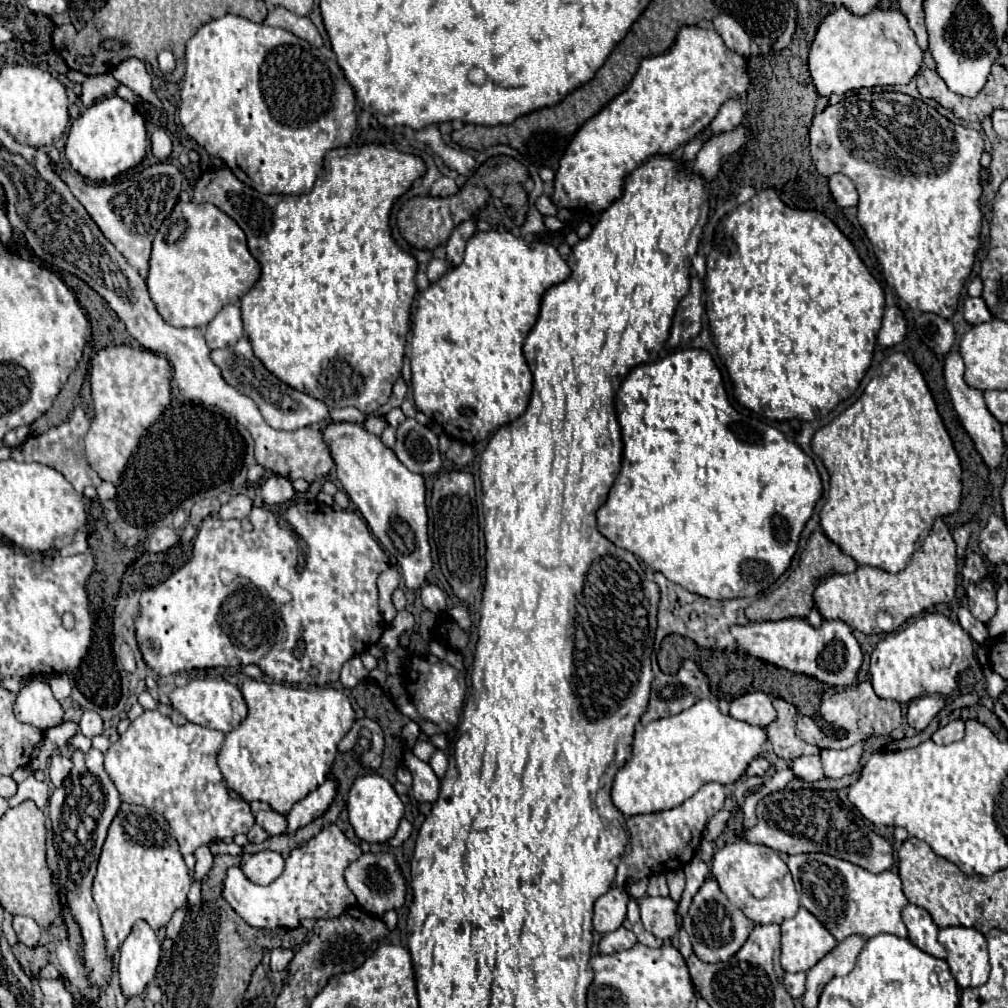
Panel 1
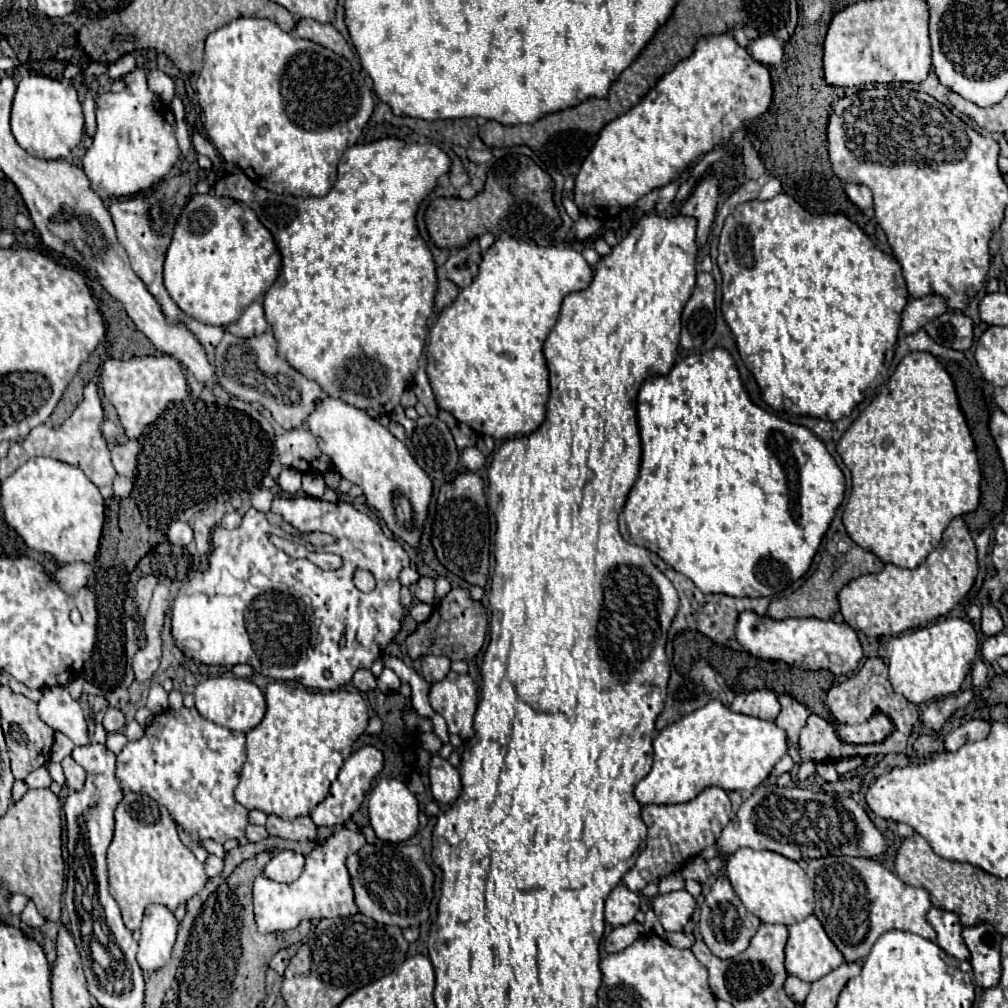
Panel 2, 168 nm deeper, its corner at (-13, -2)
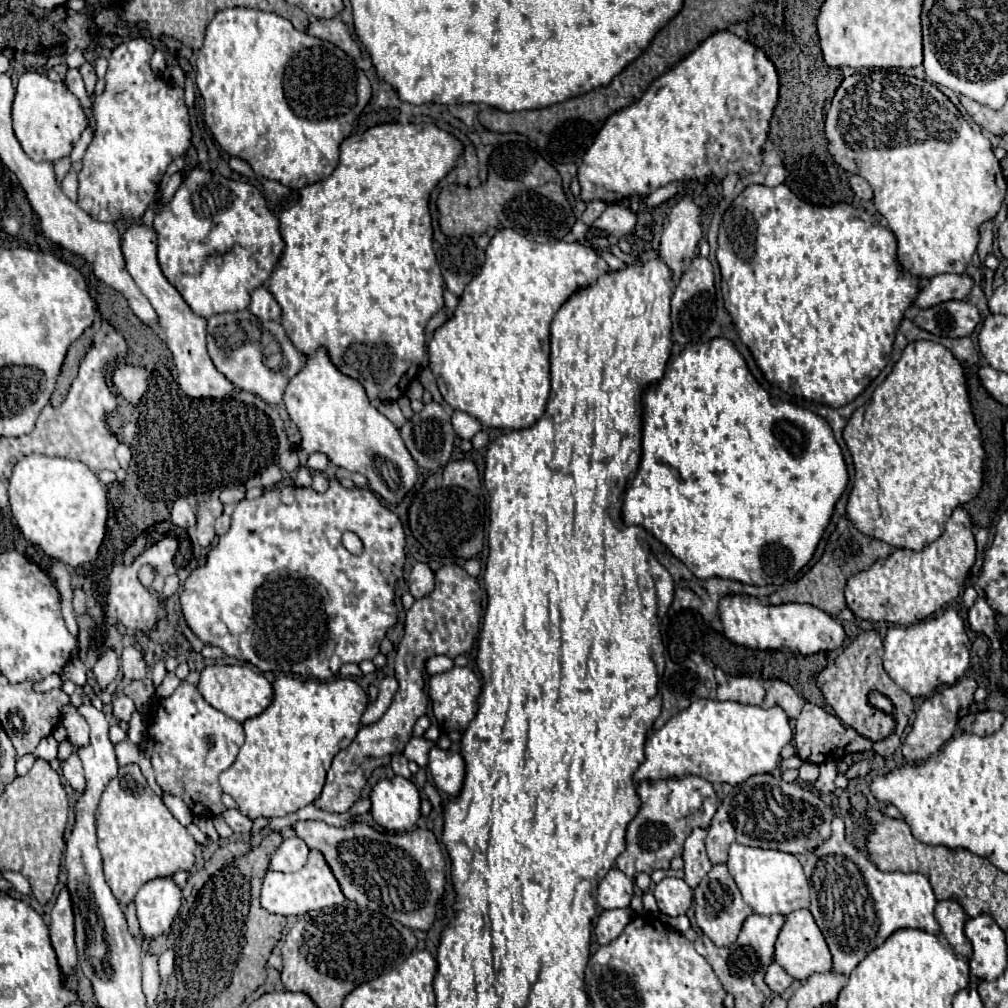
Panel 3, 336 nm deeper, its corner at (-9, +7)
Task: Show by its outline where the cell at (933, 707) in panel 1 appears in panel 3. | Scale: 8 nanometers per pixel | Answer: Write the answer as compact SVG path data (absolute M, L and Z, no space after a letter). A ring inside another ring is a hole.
M964 678L958 684L946 686L942 690L936 690L932 696L928 696L924 700L924 704L920 706L918 714L916 714L916 720L912 724L912 730L904 738L902 756L908 762L922 762L930 754L938 752L940 746L952 738L952 732L954 732L956 722L958 722L958 712L960 712L962 706L966 706L966 702L972 702L974 690L976 690L976 682L972 678Z

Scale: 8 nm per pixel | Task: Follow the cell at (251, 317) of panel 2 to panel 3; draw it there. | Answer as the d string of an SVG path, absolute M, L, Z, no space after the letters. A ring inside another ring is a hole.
M260 286L252 292L250 312L262 320L280 320L282 316L282 308L278 306L276 298L268 292L266 286Z

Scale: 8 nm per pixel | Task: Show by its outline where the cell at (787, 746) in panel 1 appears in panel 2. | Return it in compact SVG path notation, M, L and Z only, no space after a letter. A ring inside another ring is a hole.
M780 695L778 701L782 705L782 711L780 711L780 715L776 717L774 723L786 731L788 741L792 741L794 745L798 745L800 731L806 725L806 719L808 719L810 711L802 703L798 703L796 699L792 699L790 695Z

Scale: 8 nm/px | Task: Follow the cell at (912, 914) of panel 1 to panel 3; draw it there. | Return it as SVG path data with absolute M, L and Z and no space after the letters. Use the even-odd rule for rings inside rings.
M954 900L938 902L936 904L936 920L942 928L942 934L952 944L954 952L964 956L964 958L970 958L972 956L972 944L968 942L968 938L964 934L964 924L966 924L964 908Z

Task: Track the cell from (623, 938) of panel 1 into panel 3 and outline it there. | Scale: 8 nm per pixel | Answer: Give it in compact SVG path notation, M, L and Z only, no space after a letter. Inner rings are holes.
M630 908L602 910L602 914L598 916L598 922L596 922L596 928L594 928L598 944L608 944L614 938L618 938L618 934L622 934L622 930L630 922L630 918L632 918Z

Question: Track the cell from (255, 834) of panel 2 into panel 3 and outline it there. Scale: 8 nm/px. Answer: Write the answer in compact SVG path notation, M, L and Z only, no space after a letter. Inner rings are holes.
M224 810L222 818L226 820L226 824L236 832L236 834L248 834L252 828L252 820L246 818L244 814L240 814L238 810Z

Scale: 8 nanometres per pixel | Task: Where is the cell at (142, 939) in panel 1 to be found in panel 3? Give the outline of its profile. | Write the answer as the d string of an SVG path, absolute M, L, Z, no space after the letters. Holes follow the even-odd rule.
M154 878L138 890L134 902L142 934L154 938L170 930L180 908L180 888L172 878Z

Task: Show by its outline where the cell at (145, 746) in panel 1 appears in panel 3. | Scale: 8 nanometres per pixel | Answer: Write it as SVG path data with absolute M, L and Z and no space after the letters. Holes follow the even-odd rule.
M182 680L174 694L160 702L156 720L138 748L142 756L150 758L162 790L182 796L194 816L218 816L224 810L218 774L232 766L242 744L242 724L212 708L194 684Z

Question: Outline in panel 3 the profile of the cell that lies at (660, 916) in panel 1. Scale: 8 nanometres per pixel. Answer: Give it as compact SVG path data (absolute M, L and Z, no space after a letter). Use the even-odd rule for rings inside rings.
M664 878L654 888L658 908L666 916L686 914L692 906L692 888L680 878Z

